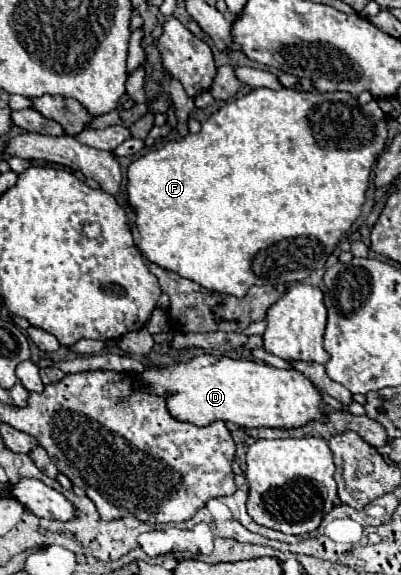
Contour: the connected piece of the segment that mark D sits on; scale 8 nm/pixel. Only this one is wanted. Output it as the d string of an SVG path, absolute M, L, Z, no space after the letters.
M200 355L190 363L168 365L158 369L146 369L138 375L138 383L148 385L152 393L172 393L168 397L168 409L172 417L178 421L188 421L198 427L210 425L212 421L230 421L238 427L278 427L278 429L296 429L304 427L310 421L326 423L328 417L324 413L324 401L320 389L300 371L296 369L278 369L266 363L250 361L250 359L230 359L230 357L214 357L214 355Z

